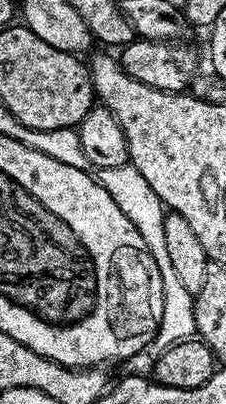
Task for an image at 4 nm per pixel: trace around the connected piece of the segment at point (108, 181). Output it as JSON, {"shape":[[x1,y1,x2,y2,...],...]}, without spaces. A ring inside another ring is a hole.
{"shape":[[129,164,120,168,100,168,93,171,93,176,106,189,108,196,116,200,116,208,120,208,120,212,124,212,124,216,132,220,144,244,148,244,148,252,152,252,152,260,156,260,156,268,160,270,160,280,164,286,164,310,160,316,158,331,154,333,153,340,146,345,145,350,140,351,139,354,133,354,124,362,127,375,146,376,153,371,154,362,160,360,160,356,164,356,168,348,172,348,178,342,191,341,195,337,194,295,186,291,184,284,180,284,180,279,176,277,176,272,172,269,168,248,164,241,164,220,167,211,163,207,160,196,152,192,148,180,144,180,144,176,140,176,138,169]]}

